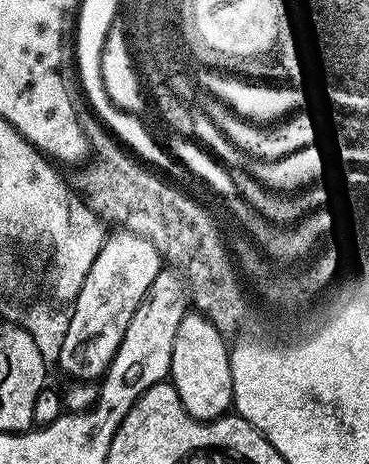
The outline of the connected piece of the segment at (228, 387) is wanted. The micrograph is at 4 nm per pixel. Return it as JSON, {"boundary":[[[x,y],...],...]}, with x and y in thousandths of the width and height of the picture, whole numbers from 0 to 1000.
{"boundary":[[[507,675],[485,692],[474,744],[463,752],[458,817],[485,847],[496,881],[523,903],[596,903],[631,877],[631,823],[621,761],[626,748],[561,681]]]}

